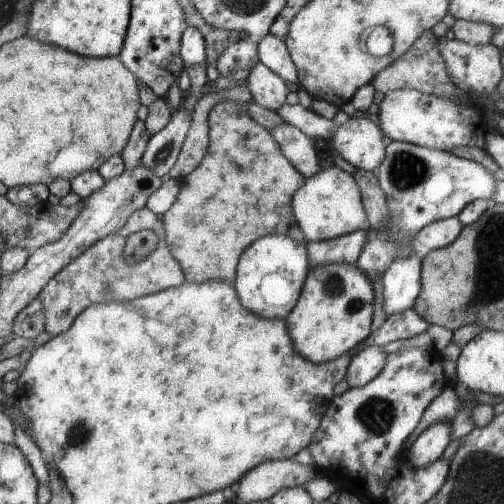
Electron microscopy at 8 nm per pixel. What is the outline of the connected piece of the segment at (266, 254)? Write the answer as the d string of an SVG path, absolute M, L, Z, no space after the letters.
M278 233L265 235L255 242L239 260L235 290L240 301L252 313L264 318L284 319L291 315L303 293L310 271L309 248L305 241L296 241Z

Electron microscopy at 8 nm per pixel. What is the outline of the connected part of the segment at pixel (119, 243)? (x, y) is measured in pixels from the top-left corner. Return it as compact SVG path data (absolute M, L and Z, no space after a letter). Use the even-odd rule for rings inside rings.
M147 207L140 208L119 232L101 239L58 272L37 296L45 312L45 330L52 337L59 336L66 333L72 327L74 320L92 305L130 301L148 295L150 292L158 292L170 286L176 287L185 282L183 268L175 260L165 240L165 232L166 226L154 212ZM139 231L155 233L157 246L149 256L136 263L130 263L124 254L127 240Z

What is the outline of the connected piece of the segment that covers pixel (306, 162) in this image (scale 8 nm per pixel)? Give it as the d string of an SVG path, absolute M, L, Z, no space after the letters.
M284 122L269 132L278 142L282 154L296 166L304 177L313 176L321 170L318 165L318 156L316 156L316 142L302 130Z

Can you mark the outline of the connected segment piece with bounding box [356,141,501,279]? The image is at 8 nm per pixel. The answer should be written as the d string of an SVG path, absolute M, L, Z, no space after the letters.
M391 141L387 146L386 159L376 170L376 176L387 199L389 220L382 231L366 229L368 244L356 263L372 279L387 271L399 244L415 240L423 227L439 219L458 216L474 200L494 202L501 179L500 173L492 174L478 162L401 141Z

